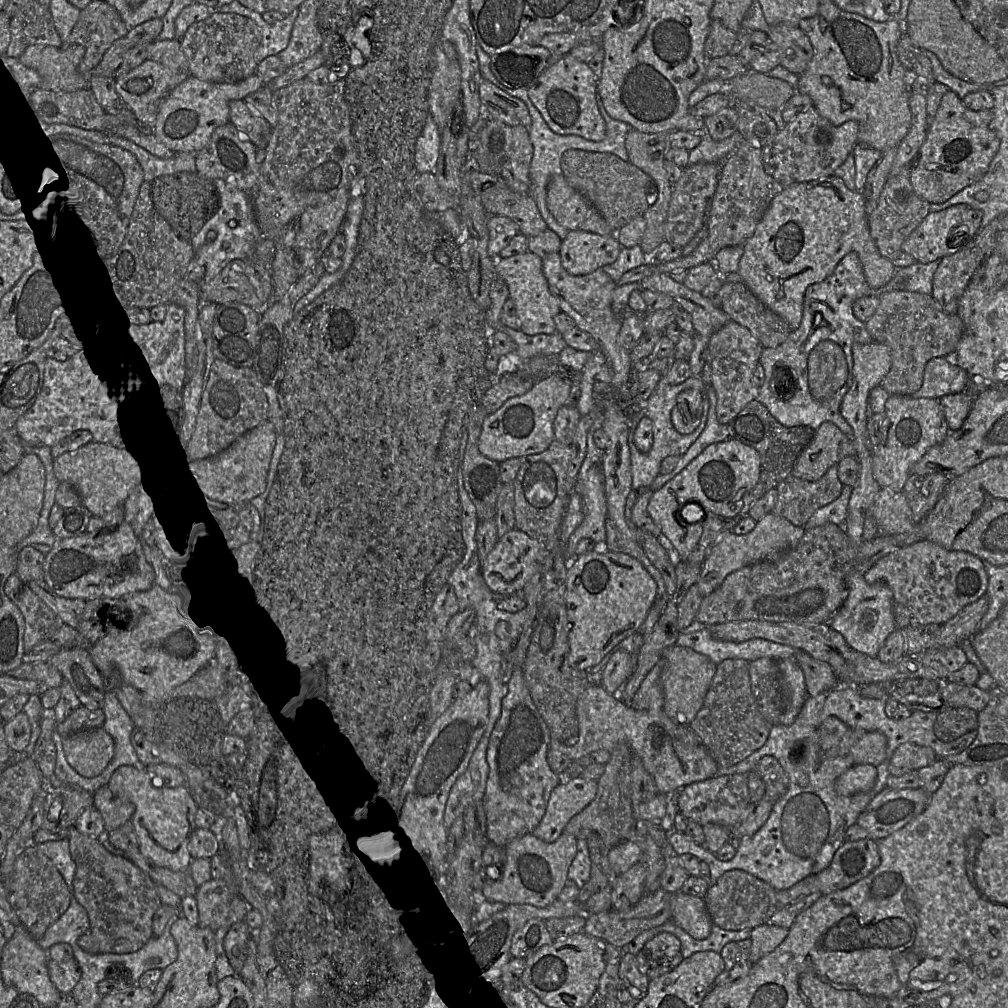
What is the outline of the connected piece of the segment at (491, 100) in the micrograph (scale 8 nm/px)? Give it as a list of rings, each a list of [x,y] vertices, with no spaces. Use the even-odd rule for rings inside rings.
[[[486,79],[480,82],[479,93],[484,115],[510,126],[522,125],[529,129],[532,119],[522,100]]]

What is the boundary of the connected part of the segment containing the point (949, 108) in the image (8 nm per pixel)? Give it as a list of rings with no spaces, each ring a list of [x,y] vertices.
[[[948,90],[935,116],[929,120],[926,138],[910,168],[910,182],[915,193],[930,204],[943,203],[982,179],[999,148],[992,120],[992,109],[970,110],[955,92]]]

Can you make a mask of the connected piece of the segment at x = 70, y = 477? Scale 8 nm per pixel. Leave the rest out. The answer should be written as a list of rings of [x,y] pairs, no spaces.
[[[91,441],[54,459],[53,471],[59,482],[70,484],[92,516],[104,517],[144,484],[141,460],[112,445]]]

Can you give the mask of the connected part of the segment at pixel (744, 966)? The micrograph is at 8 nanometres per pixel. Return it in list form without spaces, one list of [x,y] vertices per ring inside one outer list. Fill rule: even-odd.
[[[750,938],[727,943],[720,952],[725,968],[716,977],[714,986],[724,986],[745,977],[754,964],[750,961],[750,951]]]

